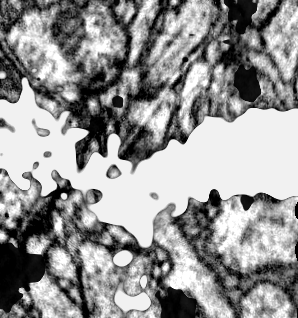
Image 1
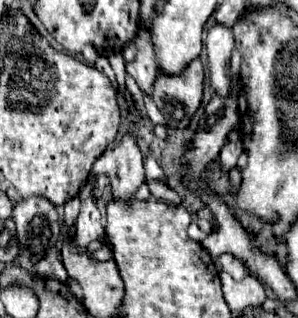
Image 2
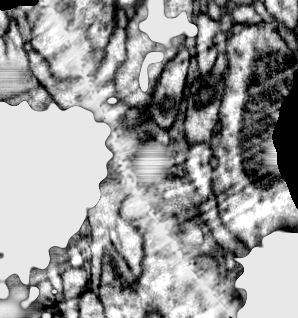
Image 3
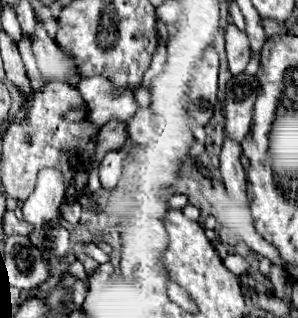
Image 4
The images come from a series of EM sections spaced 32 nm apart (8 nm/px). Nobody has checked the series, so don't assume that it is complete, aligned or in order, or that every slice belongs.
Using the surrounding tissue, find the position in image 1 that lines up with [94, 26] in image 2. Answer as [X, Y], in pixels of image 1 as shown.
[75, 72]

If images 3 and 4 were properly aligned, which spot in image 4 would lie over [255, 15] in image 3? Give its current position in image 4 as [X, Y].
[286, 30]

